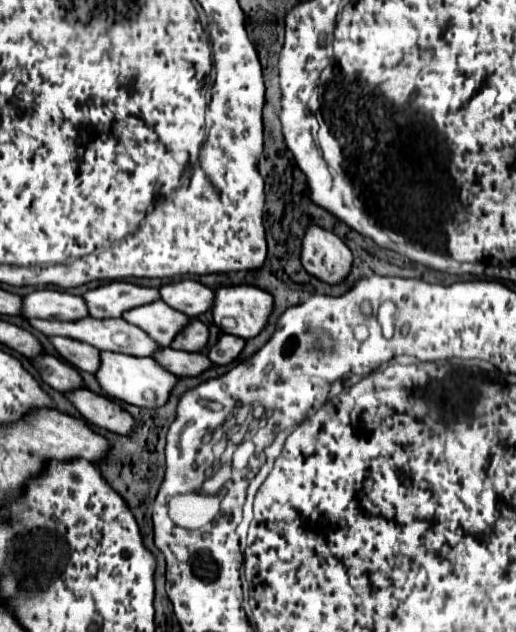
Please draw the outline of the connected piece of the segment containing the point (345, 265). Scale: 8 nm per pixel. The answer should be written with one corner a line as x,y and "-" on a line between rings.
308,226
302,240
302,264
314,278
334,286
348,278
352,252
336,234
320,226

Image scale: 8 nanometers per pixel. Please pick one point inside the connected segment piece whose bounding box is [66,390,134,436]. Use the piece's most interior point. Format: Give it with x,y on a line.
98,410

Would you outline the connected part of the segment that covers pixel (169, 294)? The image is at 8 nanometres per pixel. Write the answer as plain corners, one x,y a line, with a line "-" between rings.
180,280
174,284
166,284
160,288
162,300
178,312
188,314
190,318
198,318
200,314
212,310
214,306
214,290
194,282
194,280

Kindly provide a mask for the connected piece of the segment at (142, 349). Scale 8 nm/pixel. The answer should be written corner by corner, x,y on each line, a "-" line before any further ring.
30,318
28,320
36,330
40,330
46,336
66,336
78,342
86,342
96,346
98,350
108,350
108,352
120,352
120,354
130,354
130,356
154,356
162,346
154,342
142,328
122,320
122,318
82,318
78,322
62,322
62,320
40,320
40,318

